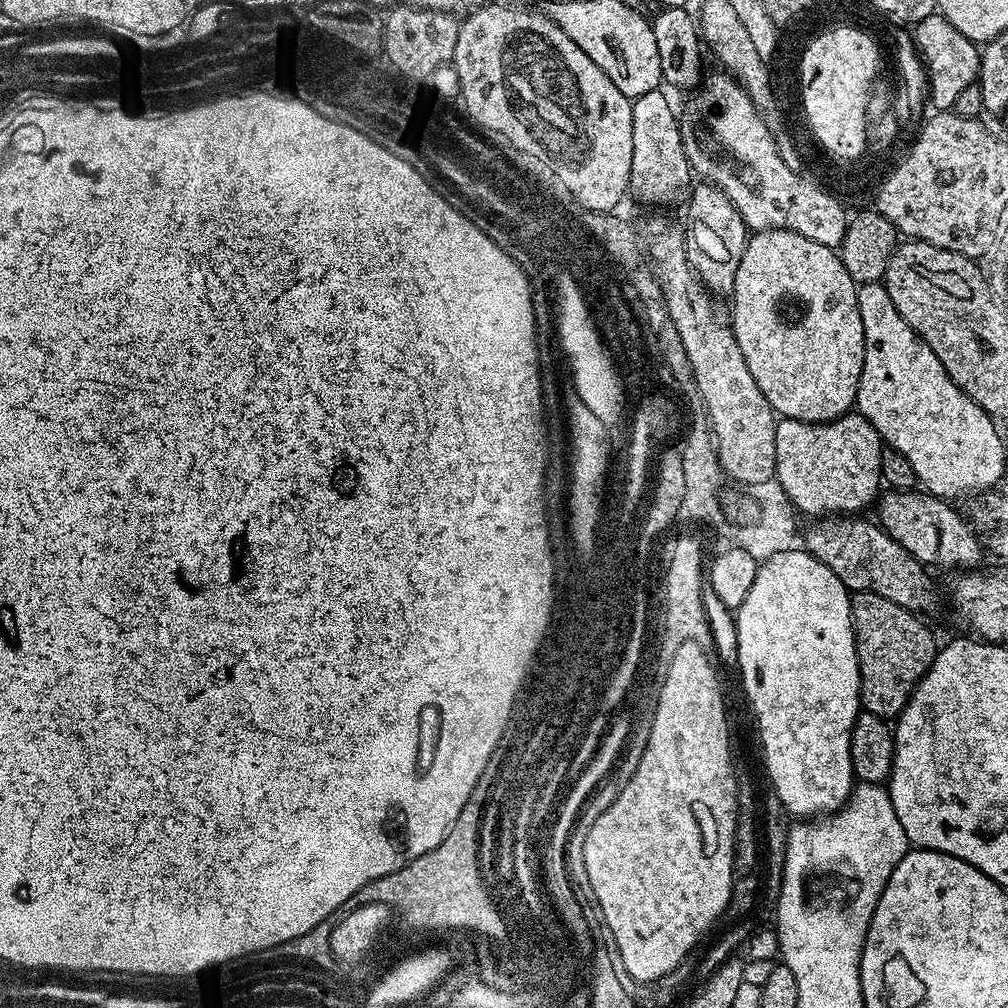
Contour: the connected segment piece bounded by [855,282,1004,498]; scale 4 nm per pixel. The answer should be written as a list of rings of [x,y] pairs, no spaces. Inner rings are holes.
[[[883,283],[861,284],[856,289],[858,294],[858,314],[862,314],[862,330],[864,331],[864,365],[862,366],[862,374],[860,375],[860,385],[856,391],[855,407],[861,416],[866,417],[868,421],[876,427],[881,441],[887,447],[898,450],[898,454],[902,454],[906,458],[906,462],[910,462],[910,466],[914,466],[914,474],[917,481],[927,491],[934,496],[941,498],[953,498],[952,496],[964,496],[967,492],[971,494],[979,494],[985,490],[992,490],[997,487],[996,484],[1000,480],[1000,475],[1004,472],[1004,440],[1000,437],[997,421],[992,419],[983,409],[979,408],[971,398],[969,398],[962,389],[957,386],[950,378],[950,374],[946,374],[946,370],[942,366],[942,362],[938,362],[938,358],[934,354],[934,350],[930,350],[930,346],[926,346],[926,342],[917,332],[910,327],[902,318],[902,314],[898,314],[898,310],[894,306],[894,302],[890,302],[890,294],[884,288]]]

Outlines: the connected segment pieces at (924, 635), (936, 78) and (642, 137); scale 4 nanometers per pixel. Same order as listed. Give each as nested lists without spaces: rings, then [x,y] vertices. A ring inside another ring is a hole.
[[[854,592],[851,598],[852,629],[856,639],[863,711],[895,718],[911,698],[916,683],[934,662],[938,643],[917,613],[890,602],[890,598],[869,592]]]
[[[933,14],[914,26],[914,43],[927,69],[927,91],[936,110],[955,109],[958,94],[977,79],[980,71],[980,48],[966,34],[954,30],[945,16]]]
[[[658,89],[633,99],[631,112],[633,153],[629,191],[648,204],[683,205],[694,186],[694,173],[682,146],[679,119]]]

